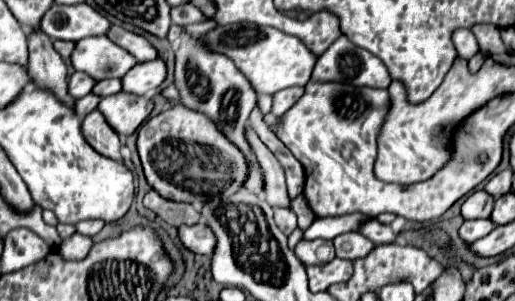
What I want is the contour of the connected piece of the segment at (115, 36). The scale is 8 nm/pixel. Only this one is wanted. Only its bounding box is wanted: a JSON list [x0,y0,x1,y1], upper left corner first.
[106,26,158,60]

